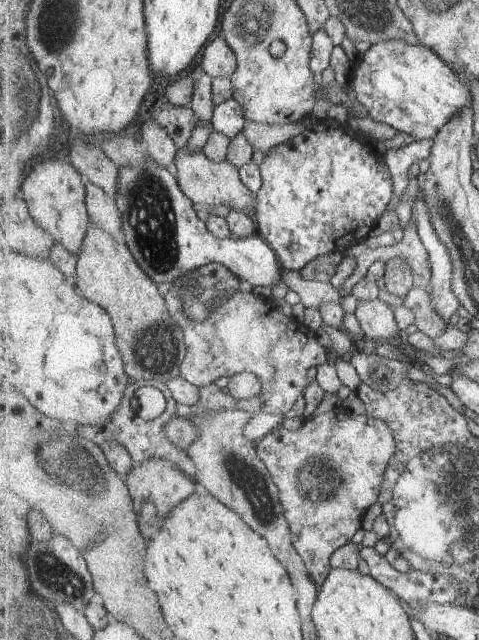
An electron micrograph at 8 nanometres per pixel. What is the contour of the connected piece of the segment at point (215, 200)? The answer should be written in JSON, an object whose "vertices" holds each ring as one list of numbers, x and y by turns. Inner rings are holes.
{"vertices":[[187,146,177,153,177,170,176,176,181,190,196,207,211,209,226,204,231,209,245,211,254,216,257,209,256,196,242,181,239,167,227,159,221,162,210,161,203,149,190,150,190,146]]}

